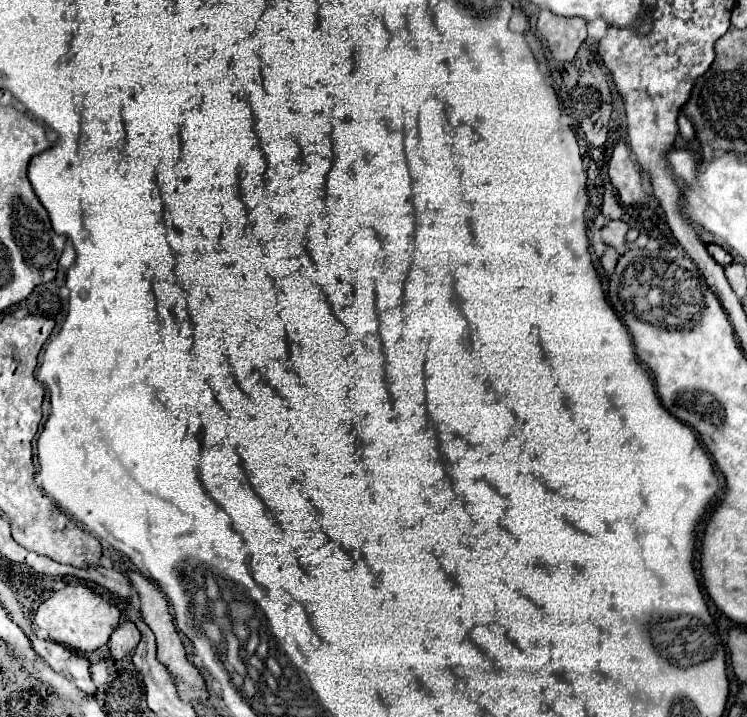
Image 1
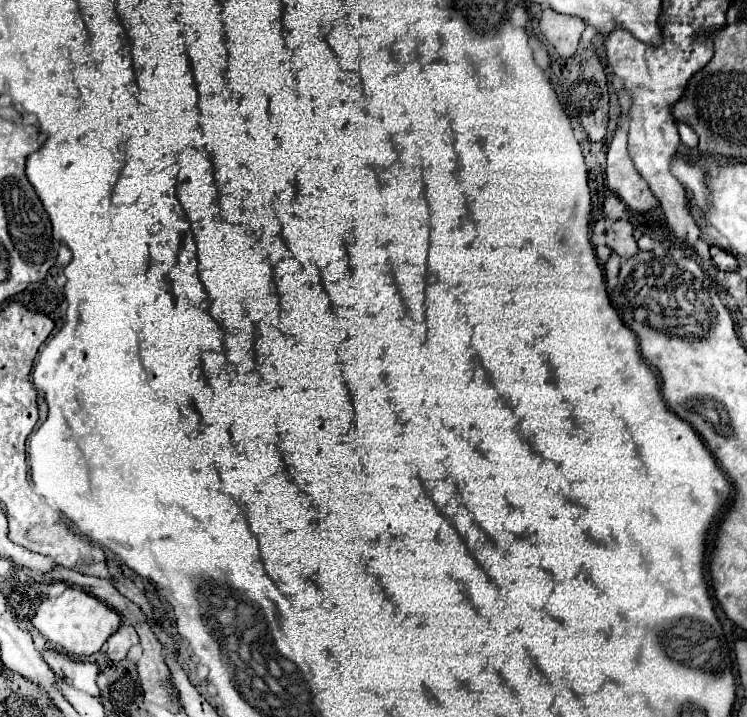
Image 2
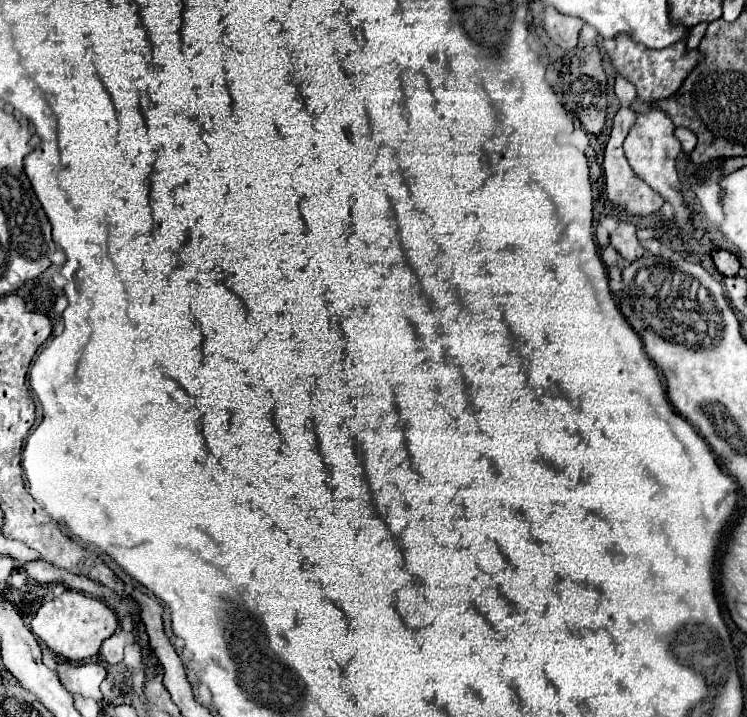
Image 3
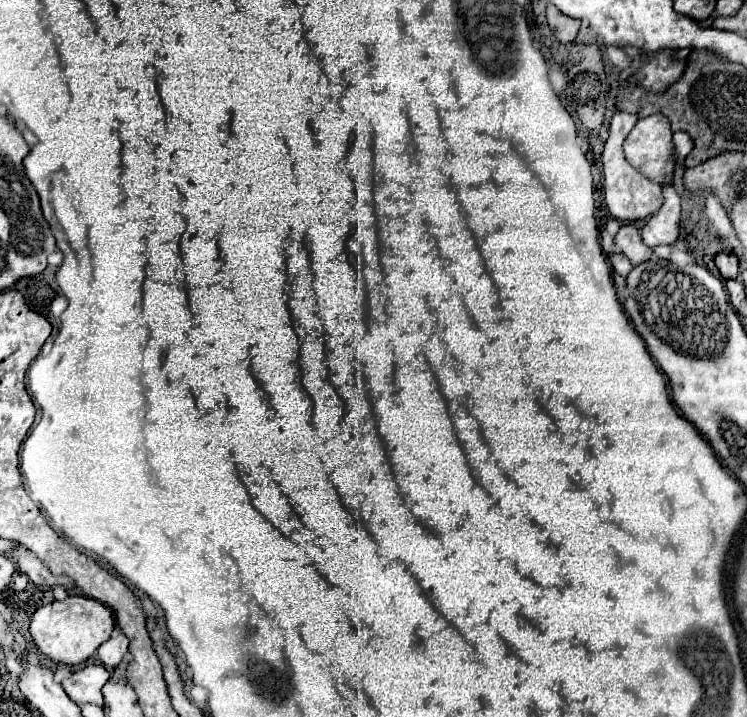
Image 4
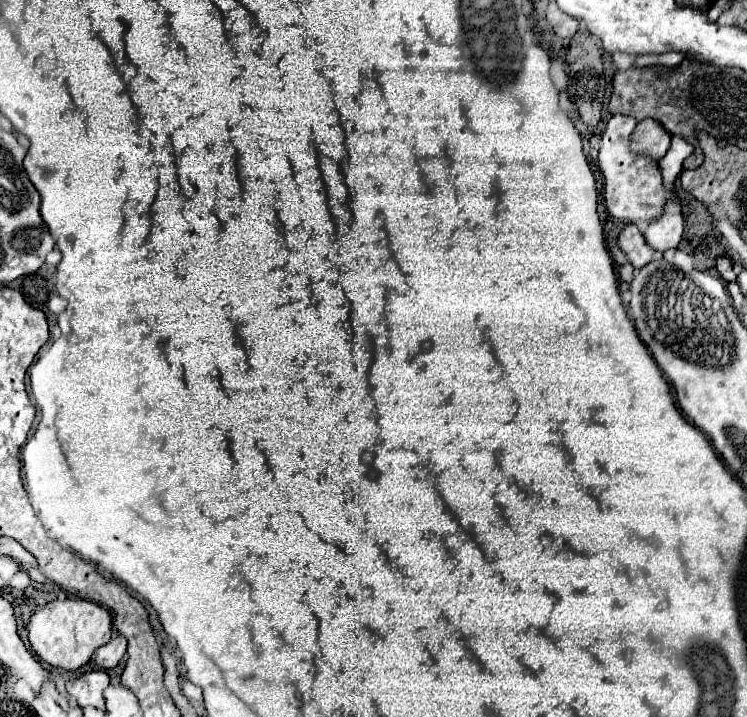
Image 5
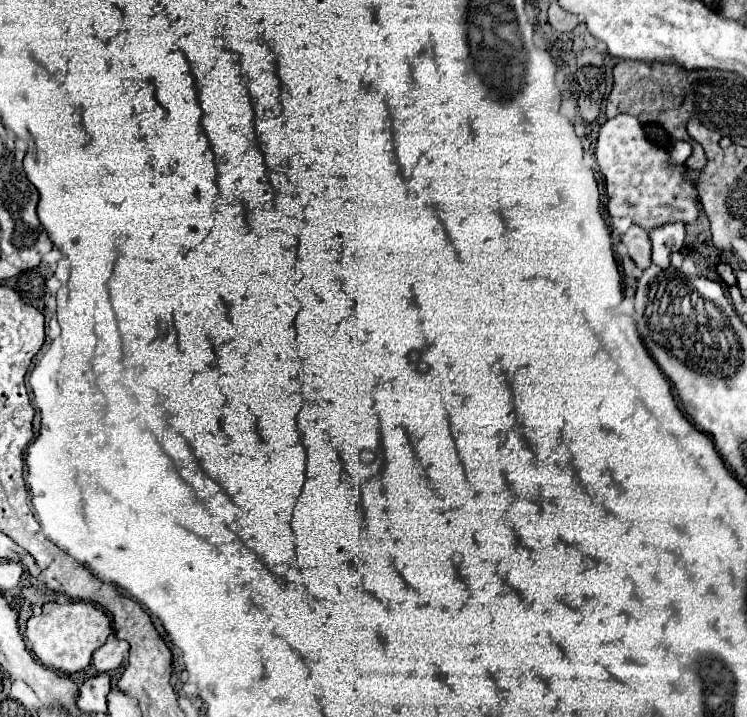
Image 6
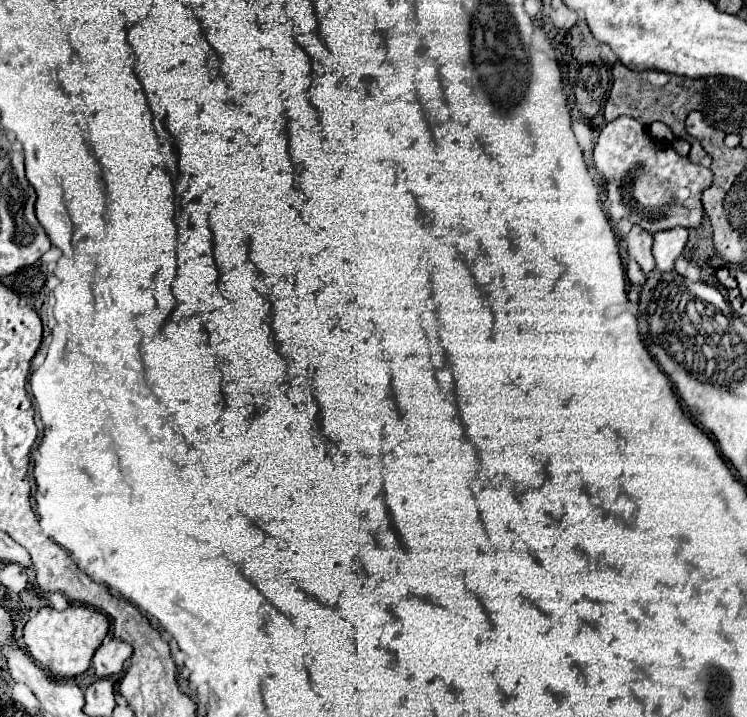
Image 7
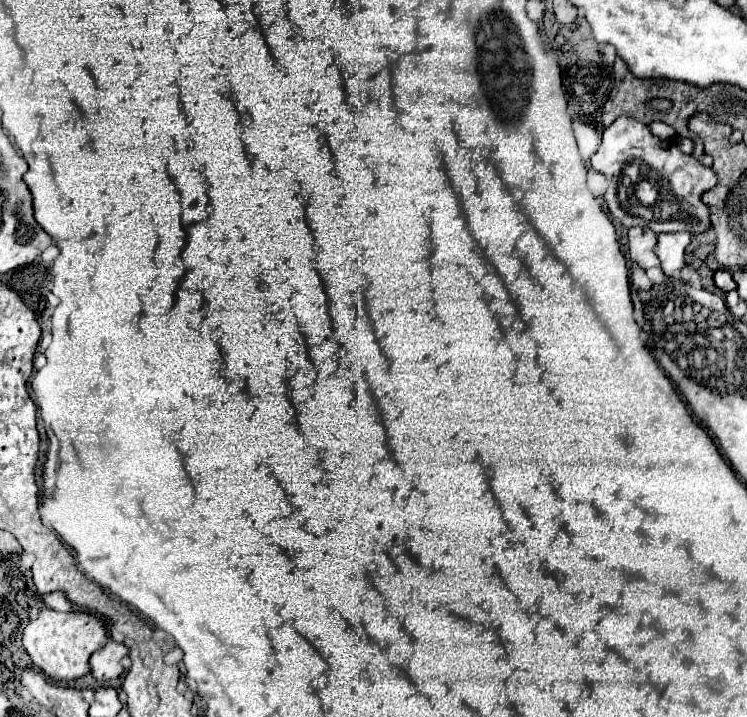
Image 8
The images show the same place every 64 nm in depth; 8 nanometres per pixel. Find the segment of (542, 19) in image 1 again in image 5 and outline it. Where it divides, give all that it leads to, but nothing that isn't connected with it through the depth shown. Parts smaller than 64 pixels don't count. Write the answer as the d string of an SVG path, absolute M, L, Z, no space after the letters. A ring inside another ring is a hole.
M554 2L548 4L546 20L552 26L552 30L556 32L556 36L560 36L560 38L570 38L578 30L578 20L572 18L572 16L568 16L568 14L564 14Z

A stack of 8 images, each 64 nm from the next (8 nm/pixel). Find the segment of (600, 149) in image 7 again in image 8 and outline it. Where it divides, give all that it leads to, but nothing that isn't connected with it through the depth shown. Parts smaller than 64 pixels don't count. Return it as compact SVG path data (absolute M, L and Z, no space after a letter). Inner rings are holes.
M620 116L620 120L614 120L602 134L600 148L592 156L592 168L606 176L606 180L608 180L606 202L608 202L610 216L620 220L624 226L646 226L646 228L654 230L656 234L678 232L678 230L688 230L692 234L700 234L700 232L708 230L710 208L702 202L702 194L716 186L716 174L712 172L712 168L702 166L694 156L682 154L674 142L666 142L666 140L656 138L646 124L640 124L638 120L632 120L630 116ZM632 160L642 160L642 164L646 164L646 168L654 170L656 174L640 178L640 182L634 184L632 190L628 192L628 198L620 198L620 190L618 190L620 182L618 180L622 176L622 170ZM666 190L670 190L674 194L680 210L690 216L688 220L682 220L682 218L662 220L660 218L660 200L662 200L662 192L666 192Z

